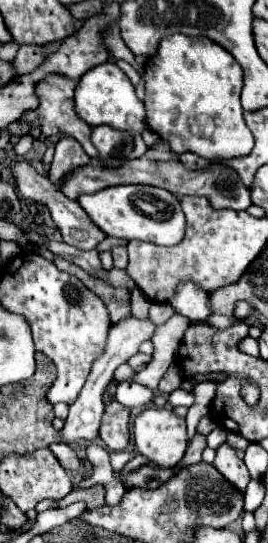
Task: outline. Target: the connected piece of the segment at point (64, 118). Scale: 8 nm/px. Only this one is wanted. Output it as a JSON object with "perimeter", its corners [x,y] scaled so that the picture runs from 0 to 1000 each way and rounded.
{"perimeter":[[[187,138],[187,142],[172,142],[172,145],[134,160],[134,171],[142,171],[142,179],[149,179],[142,201],[104,204],[104,208],[82,215],[82,223],[104,227],[104,230],[149,234],[172,252],[187,252],[187,249],[261,249],[261,252],[276,252],[291,263],[313,267],[313,278],[328,282],[328,289],[336,289],[336,293],[358,293],[358,289],[366,289],[366,278],[351,274],[351,267],[343,267],[343,260],[336,260],[336,241],[343,241],[343,234],[336,234],[321,223],[306,223],[306,219],[291,215],[284,201],[276,201],[276,160],[284,160],[284,153],[276,153],[269,145],[254,145],[254,142],[231,142],[231,138]]]}

